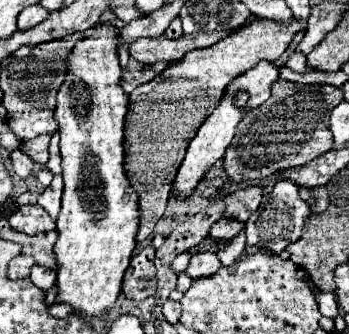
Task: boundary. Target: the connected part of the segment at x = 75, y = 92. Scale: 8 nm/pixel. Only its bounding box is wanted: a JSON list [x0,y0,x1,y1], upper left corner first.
[54,23,140,315]

